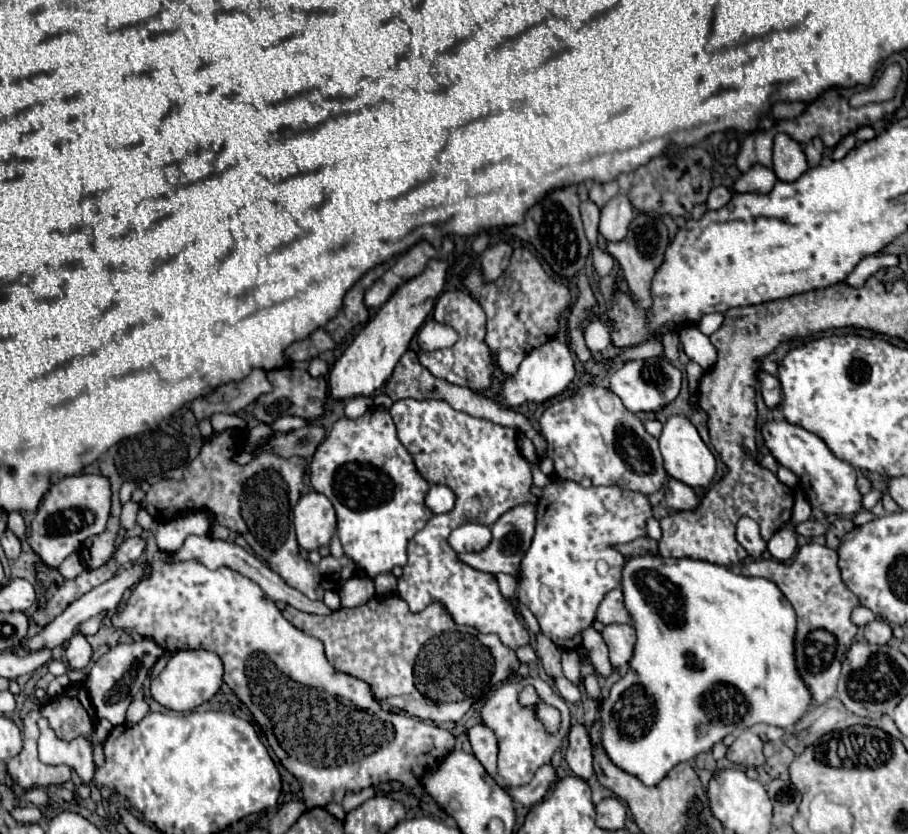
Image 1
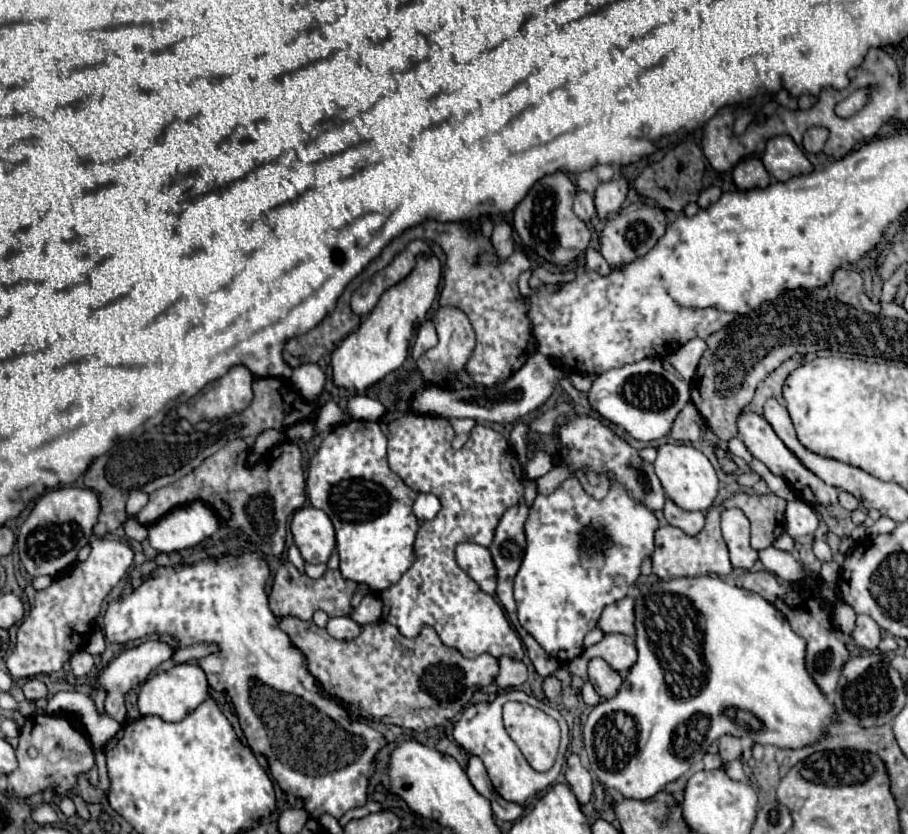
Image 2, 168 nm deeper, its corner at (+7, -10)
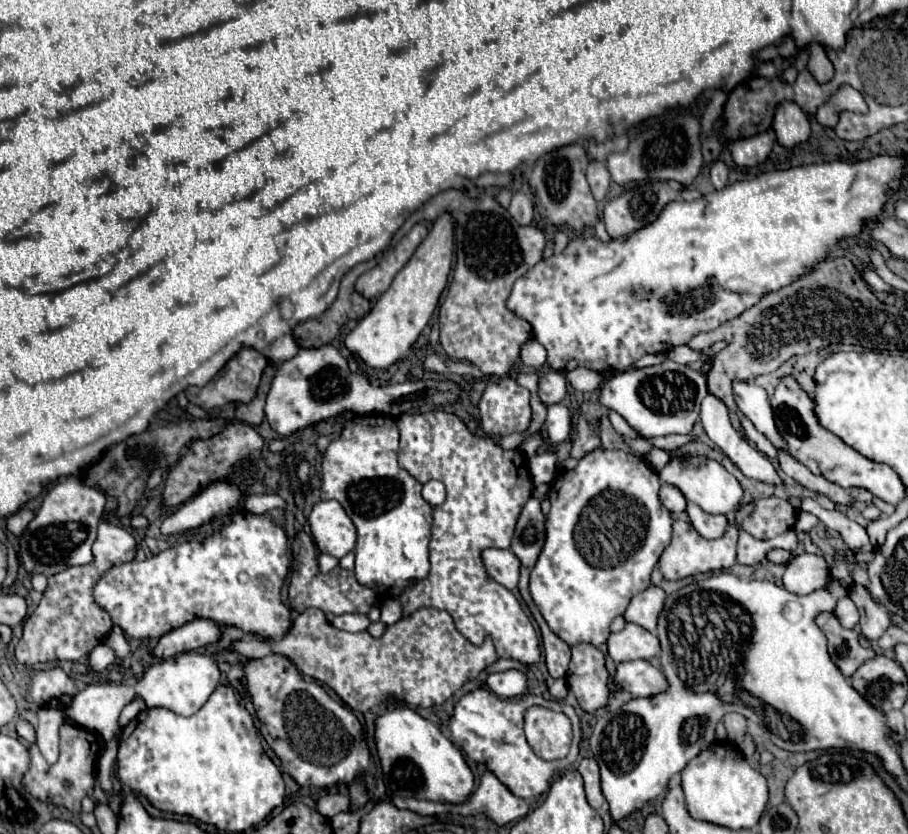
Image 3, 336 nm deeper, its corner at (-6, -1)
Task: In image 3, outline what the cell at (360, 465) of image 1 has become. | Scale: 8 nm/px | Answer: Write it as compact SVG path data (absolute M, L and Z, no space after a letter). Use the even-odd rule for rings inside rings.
M355 415L351 417L341 435L333 439L323 455L323 485L321 499L335 499L357 527L355 545L355 575L361 585L373 589L379 597L399 597L401 591L413 581L423 579L429 573L429 541L433 527L433 507L421 497L421 483L417 483L397 463L399 429L389 415Z

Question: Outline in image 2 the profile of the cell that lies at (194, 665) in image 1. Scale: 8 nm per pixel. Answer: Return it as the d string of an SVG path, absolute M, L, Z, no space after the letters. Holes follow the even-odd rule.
M176 664L166 672L156 672L138 692L138 712L142 716L160 716L166 722L180 722L186 714L196 710L208 696L206 674L198 664Z

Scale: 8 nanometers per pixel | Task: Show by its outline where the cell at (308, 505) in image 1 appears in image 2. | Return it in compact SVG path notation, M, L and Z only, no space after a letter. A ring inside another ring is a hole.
M312 506L300 508L292 518L290 530L306 562L328 562L336 546L336 534L330 518L322 510Z

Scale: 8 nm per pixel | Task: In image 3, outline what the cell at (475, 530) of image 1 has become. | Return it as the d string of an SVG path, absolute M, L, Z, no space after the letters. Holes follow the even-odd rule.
M485 549L483 551L483 565L487 575L501 583L507 589L515 589L519 581L519 559L509 549Z

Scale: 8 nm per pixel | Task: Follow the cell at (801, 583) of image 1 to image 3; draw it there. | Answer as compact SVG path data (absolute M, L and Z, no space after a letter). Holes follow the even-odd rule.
M821 613L815 617L817 627L825 633L827 637L827 649L833 659L833 663L839 667L839 671L849 679L855 669L871 659L875 653L873 649L865 649L859 645L859 635L853 629L845 629L839 619L833 613Z

